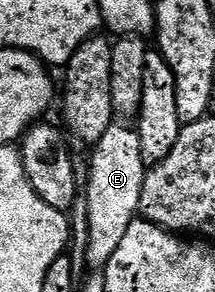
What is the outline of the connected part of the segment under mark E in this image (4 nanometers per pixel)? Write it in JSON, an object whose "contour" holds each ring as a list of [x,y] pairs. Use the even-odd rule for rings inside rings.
{"contour":[[[112,123],[105,135],[90,150],[91,174],[85,177],[85,200],[89,223],[89,247],[87,263],[92,270],[102,271],[113,259],[121,239],[137,220],[141,203],[141,187],[149,168],[141,155],[141,139],[138,128],[127,123]],[[123,124],[123,125],[119,125]]]}

